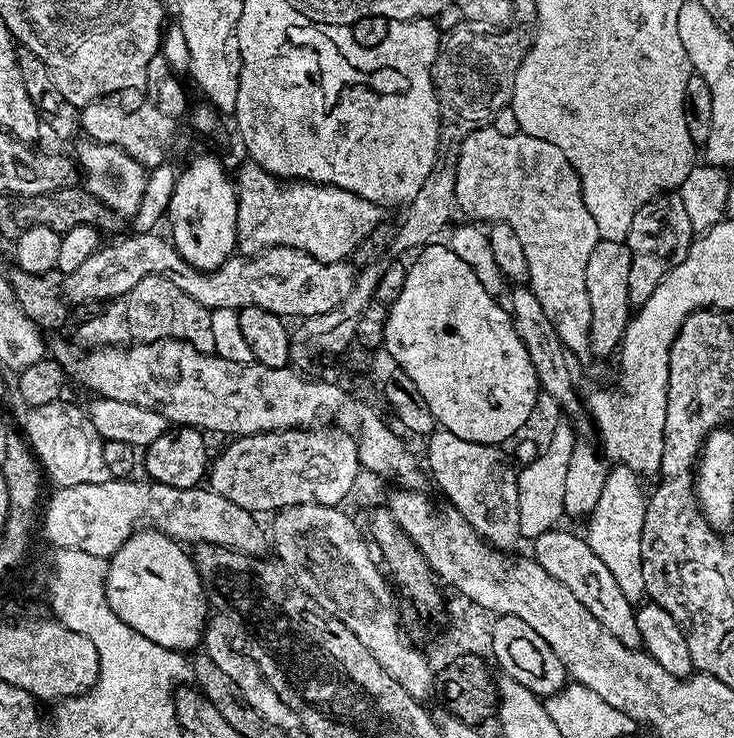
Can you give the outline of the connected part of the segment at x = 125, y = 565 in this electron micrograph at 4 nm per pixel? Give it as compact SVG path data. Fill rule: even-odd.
M140 530L133 531L132 535L128 537L128 541L121 545L117 549L116 553L111 556L106 564L106 575L102 580L102 590L106 594L108 599L108 608L114 610L114 614L118 614L118 618L122 618L122 622L126 626L130 626L132 631L142 634L150 642L154 642L157 648L170 648L173 650L184 650L180 648L192 648L195 649L197 645L201 643L202 636L206 621L209 619L210 611L208 612L208 600L204 597L204 591L206 591L206 585L200 579L199 570L196 569L196 565L193 564L193 557L183 552L181 545L170 539L163 531L157 530L157 532L140 532Z

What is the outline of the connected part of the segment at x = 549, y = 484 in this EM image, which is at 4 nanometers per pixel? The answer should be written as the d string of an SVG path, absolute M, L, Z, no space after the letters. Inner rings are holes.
M554 425L548 436L548 445L543 445L539 455L525 465L524 474L518 476L519 532L523 539L535 540L542 533L551 531L551 528L557 525L555 523L565 515L566 472L577 443L578 437L572 433L570 425Z

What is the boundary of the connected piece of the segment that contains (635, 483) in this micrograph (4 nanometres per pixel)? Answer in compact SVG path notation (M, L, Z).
M616 468L607 473L604 477L602 495L598 497L598 502L594 506L591 516L587 517L588 532L586 539L590 550L602 558L602 563L610 569L610 574L614 574L614 582L622 589L622 594L633 602L640 602L646 596L646 578L642 578L642 526L643 516L646 514L647 499L646 492L640 489L641 477L632 468Z

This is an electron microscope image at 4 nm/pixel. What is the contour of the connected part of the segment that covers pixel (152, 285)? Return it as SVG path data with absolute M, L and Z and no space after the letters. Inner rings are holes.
M147 276L130 290L123 301L126 306L128 335L133 341L185 340L199 352L211 353L214 349L214 333L210 331L211 311L194 298L186 295L165 276Z

